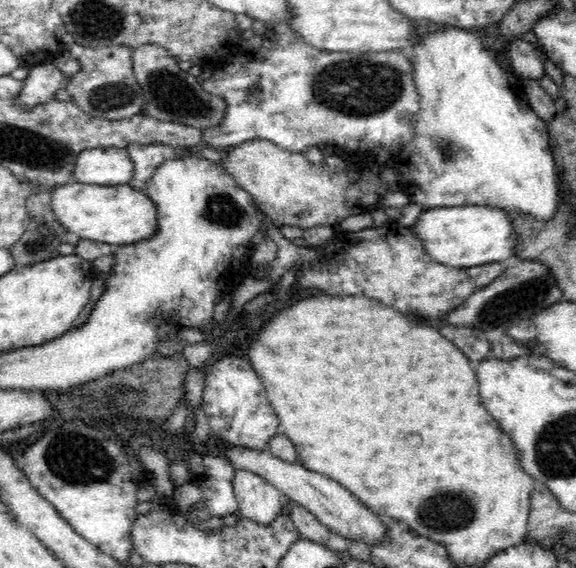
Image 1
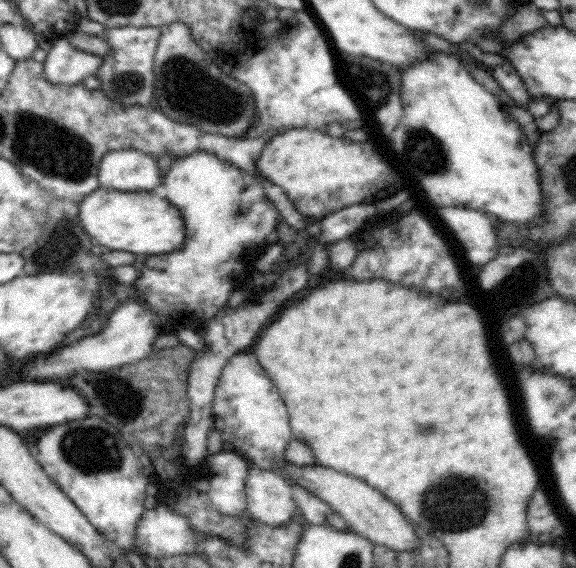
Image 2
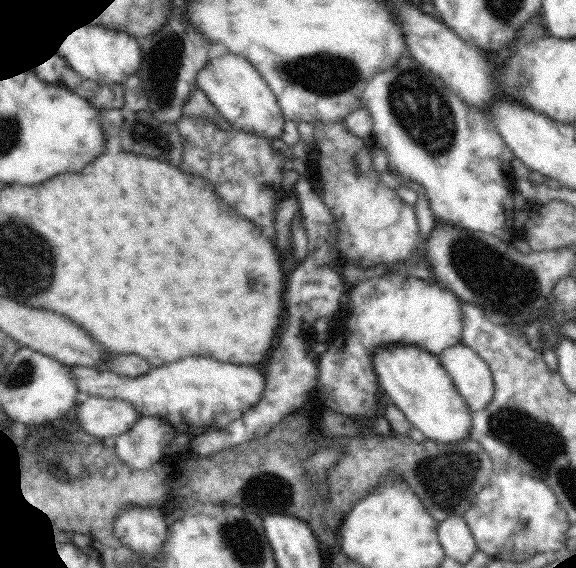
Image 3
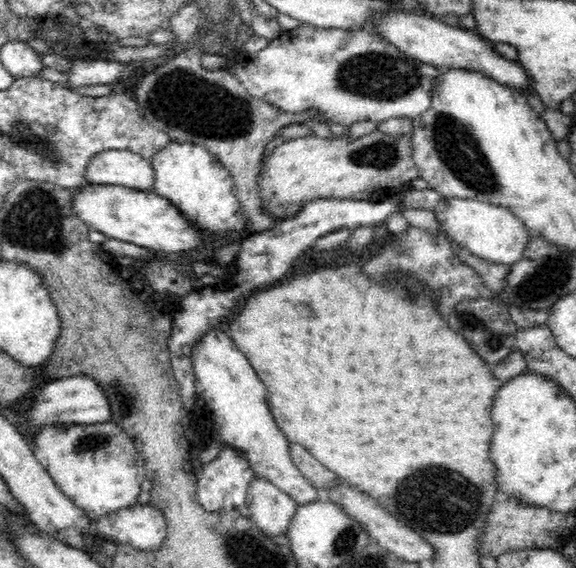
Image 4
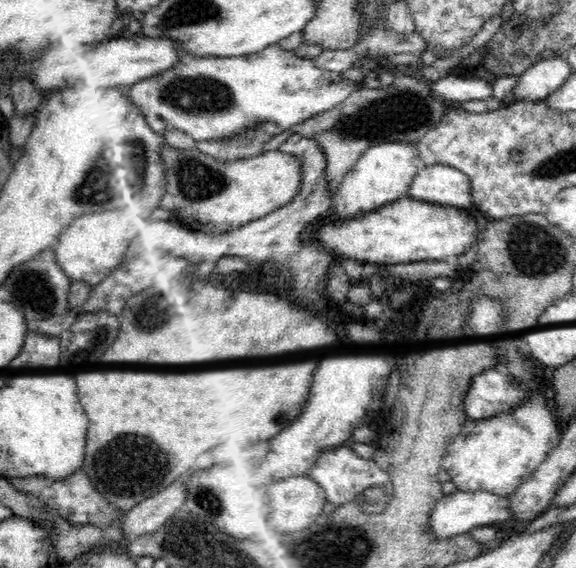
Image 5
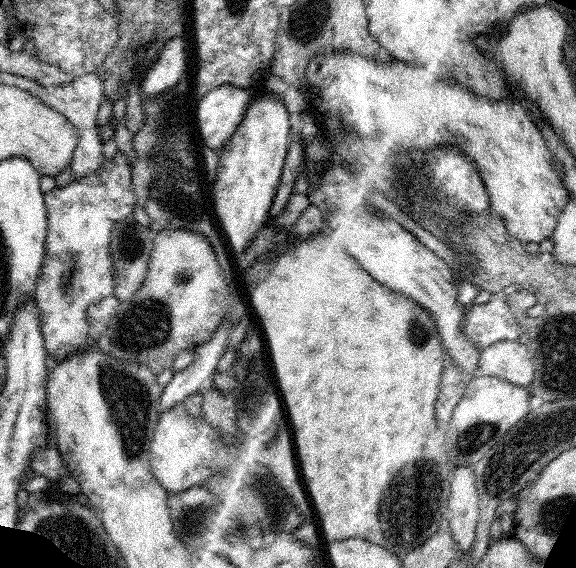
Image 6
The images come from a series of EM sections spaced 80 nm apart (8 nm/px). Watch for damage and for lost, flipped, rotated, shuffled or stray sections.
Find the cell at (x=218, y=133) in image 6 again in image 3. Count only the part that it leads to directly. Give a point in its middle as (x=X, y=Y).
(x=472, y=379)

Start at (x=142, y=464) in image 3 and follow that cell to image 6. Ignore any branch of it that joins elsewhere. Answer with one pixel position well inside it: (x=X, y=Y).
(x=489, y=322)

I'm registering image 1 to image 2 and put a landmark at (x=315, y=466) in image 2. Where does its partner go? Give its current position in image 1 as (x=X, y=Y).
(x=303, y=467)

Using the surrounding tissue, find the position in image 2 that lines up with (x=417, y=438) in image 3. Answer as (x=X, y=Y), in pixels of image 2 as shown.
(x=108, y=250)

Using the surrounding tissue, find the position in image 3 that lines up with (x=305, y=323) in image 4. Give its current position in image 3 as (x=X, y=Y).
(x=243, y=288)

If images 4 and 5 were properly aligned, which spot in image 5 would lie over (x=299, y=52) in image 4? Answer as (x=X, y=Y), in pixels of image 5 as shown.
(x=285, y=74)

